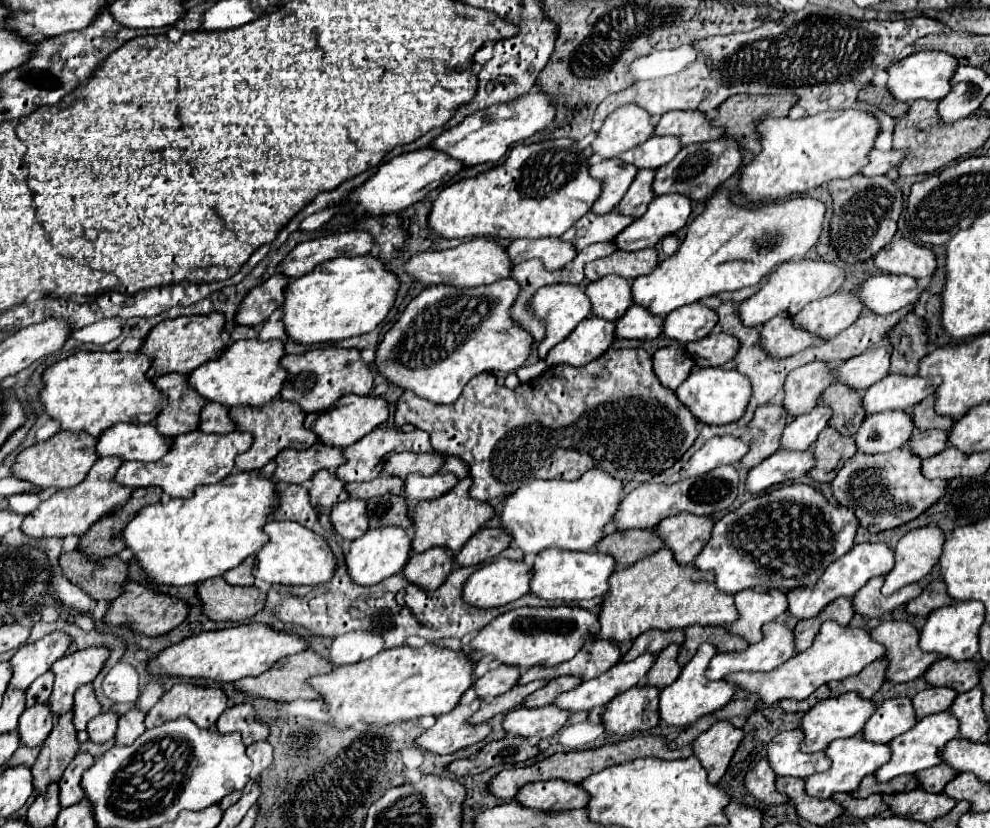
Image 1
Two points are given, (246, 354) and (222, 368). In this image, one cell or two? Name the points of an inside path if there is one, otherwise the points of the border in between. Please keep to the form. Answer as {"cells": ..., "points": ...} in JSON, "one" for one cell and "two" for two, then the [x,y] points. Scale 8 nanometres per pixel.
{"cells":"one","points":[[237,368]]}

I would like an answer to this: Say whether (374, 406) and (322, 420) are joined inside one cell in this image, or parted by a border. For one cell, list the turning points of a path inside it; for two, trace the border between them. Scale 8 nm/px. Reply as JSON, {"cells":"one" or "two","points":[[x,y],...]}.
{"cells":"one","points":[[333,424]]}

